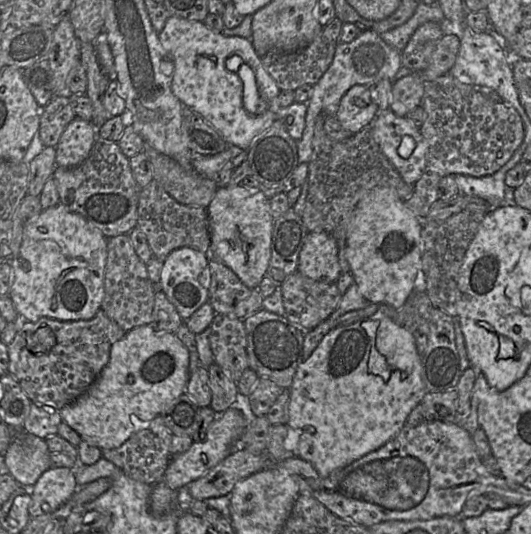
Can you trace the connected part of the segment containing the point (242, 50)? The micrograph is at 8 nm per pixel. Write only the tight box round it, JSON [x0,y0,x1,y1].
[158,16,280,150]

